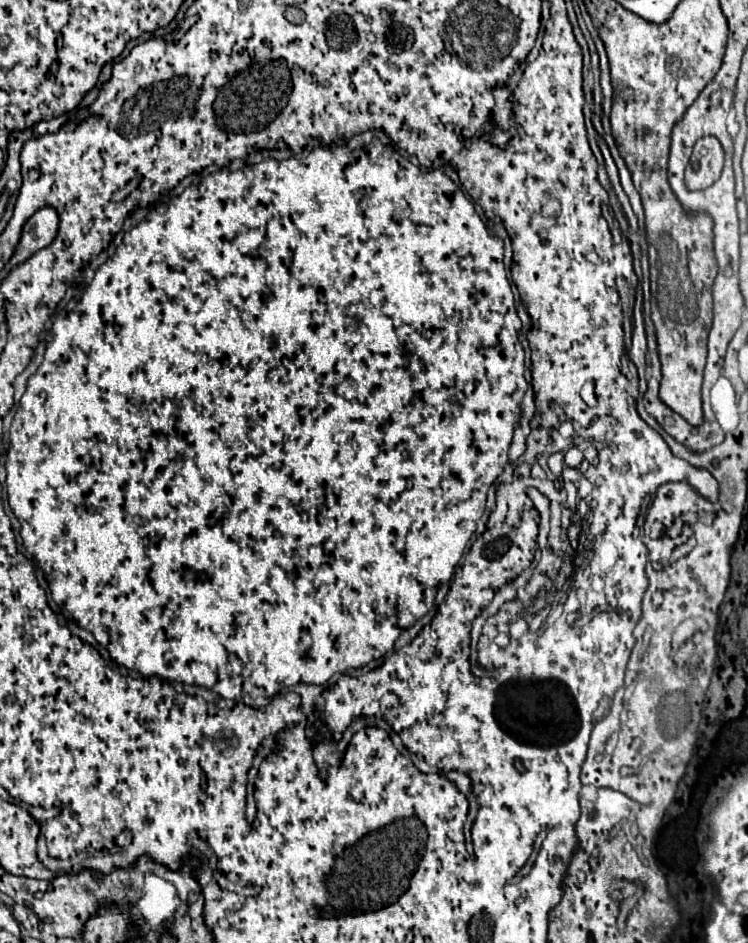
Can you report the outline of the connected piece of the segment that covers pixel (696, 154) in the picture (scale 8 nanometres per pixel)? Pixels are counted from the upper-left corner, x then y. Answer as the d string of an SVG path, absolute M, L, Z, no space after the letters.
M714 136L700 138L686 168L686 188L702 190L714 184L722 172L722 146Z

